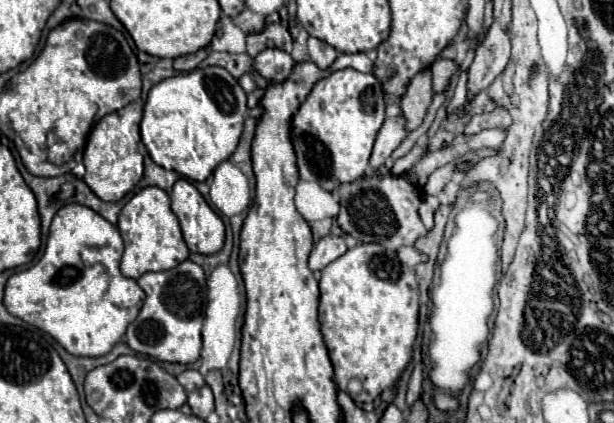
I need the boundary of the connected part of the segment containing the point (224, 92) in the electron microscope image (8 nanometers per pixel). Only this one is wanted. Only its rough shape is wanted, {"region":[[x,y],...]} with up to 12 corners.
{"region":[[227,69],[149,91],[141,141],[201,183],[233,155],[245,91]]}

